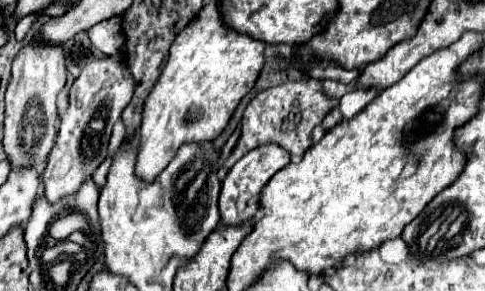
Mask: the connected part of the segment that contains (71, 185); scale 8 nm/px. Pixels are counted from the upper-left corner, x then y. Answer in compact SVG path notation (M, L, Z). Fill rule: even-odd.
M108 56L104 60L90 62L82 70L82 74L74 80L68 96L70 106L66 110L66 116L62 118L56 144L48 156L48 164L42 178L44 196L50 204L56 204L66 196L76 196L80 186L104 162L112 126L116 124L126 104L130 102L132 92L134 92L134 80L130 80L130 74L126 72L122 58L118 56Z

